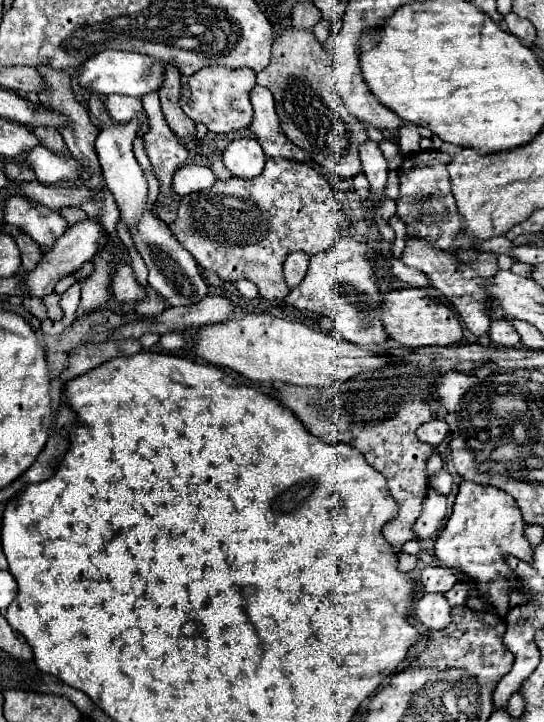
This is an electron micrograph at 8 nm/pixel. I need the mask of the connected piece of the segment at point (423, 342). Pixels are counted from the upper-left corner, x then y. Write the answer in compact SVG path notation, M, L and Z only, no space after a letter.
M405 288L387 292L381 316L389 338L403 348L457 346L463 338L463 328L457 320L457 314L439 300L439 292L433 288Z

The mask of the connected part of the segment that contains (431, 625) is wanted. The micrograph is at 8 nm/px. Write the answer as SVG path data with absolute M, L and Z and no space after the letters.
M423 594L415 608L413 616L429 630L443 630L451 622L451 606L447 604L443 594Z

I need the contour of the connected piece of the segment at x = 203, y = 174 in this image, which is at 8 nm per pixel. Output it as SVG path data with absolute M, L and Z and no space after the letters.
M191 164L191 166L183 166L175 172L173 190L179 196L185 196L185 194L191 194L191 192L201 192L201 190L211 188L215 184L215 180L217 178L211 172L211 168Z

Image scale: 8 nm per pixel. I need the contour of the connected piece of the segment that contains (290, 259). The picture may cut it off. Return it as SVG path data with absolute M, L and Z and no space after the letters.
M307 252L287 254L287 258L283 262L283 272L285 272L285 282L287 282L289 288L295 288L305 278L309 258L311 258L311 254L307 254Z

